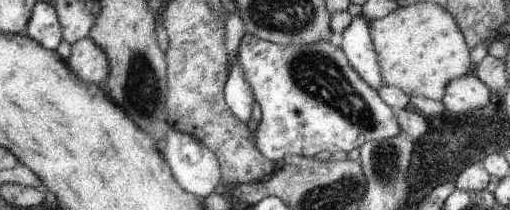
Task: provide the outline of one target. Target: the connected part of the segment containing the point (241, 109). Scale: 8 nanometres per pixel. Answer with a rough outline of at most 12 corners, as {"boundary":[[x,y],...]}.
{"boundary":[[230,63],[224,99],[236,119],[246,123],[256,101],[240,67]]}

